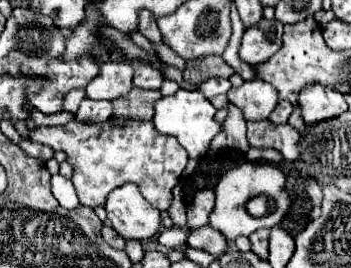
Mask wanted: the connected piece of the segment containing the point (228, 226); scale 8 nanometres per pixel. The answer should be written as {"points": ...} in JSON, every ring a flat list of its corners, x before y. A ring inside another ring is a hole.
{"points":[[244,163,240,167,226,171,222,179,218,181,214,193,216,193,216,205,210,213,210,225,218,229,228,241,234,241,240,235,250,235,260,227,278,225,282,217,286,215,292,201,292,193,286,189,286,175,278,167,268,163],[258,195,264,195,268,199,268,213,262,217,252,217,246,211,246,203,248,199]]}

